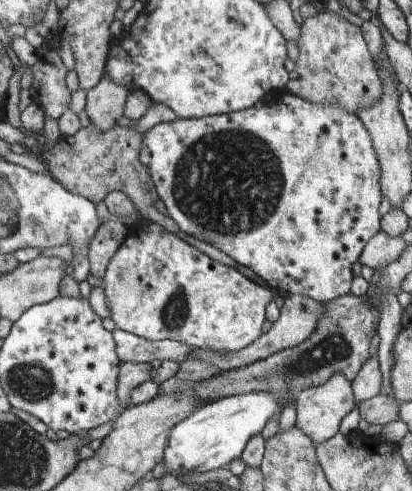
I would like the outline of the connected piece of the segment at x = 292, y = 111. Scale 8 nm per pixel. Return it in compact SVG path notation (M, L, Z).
M279 93L279 99L271 105L252 107L228 114L200 118L177 118L161 122L144 133L141 162L150 172L159 199L163 199L169 217L189 235L220 249L240 265L255 271L267 285L283 298L291 294L307 295L315 301L333 302L339 296L349 294L353 285L352 265L359 259L365 244L379 232L379 203L381 203L382 168L378 152L371 143L370 132L357 114L347 113L343 107L311 103L291 93Z

